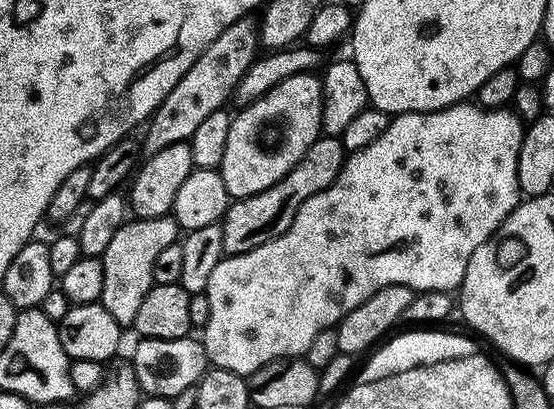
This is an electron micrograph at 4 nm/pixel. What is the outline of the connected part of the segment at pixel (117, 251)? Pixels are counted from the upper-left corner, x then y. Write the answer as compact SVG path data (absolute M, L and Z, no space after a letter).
M172 214L153 217L152 219L132 218L120 225L117 233L113 236L113 241L109 242L109 247L105 249L101 256L103 268L105 269L105 286L101 288L99 302L105 309L109 309L109 314L113 316L113 321L117 321L120 328L127 329L134 324L137 317L137 309L141 306L141 301L145 301L145 293L153 285L153 261L157 261L157 256L162 253L168 245L173 245L180 238L181 228Z

